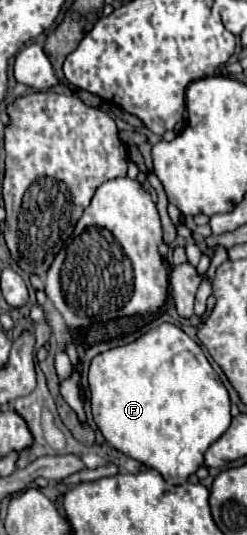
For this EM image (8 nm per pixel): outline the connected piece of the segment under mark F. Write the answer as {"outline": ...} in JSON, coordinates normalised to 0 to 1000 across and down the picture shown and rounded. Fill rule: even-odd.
{"outline":[[[644,606],[571,632],[393,662],[360,684],[368,770],[425,822],[490,849],[636,879],[676,901],[741,905],[822,867],[830,841],[935,793],[927,736],[789,636],[700,606]]]}

